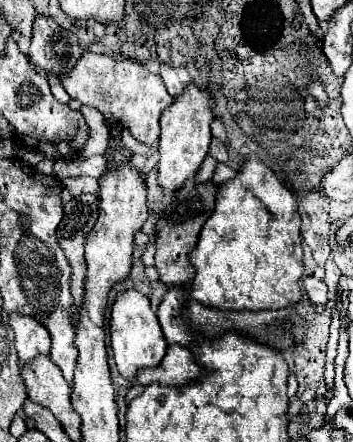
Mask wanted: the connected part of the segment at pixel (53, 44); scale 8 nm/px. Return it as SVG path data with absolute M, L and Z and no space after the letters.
M36 16L28 56L38 68L52 70L60 76L62 72L68 72L68 68L74 68L80 54L82 48L74 32L60 28L50 16Z

